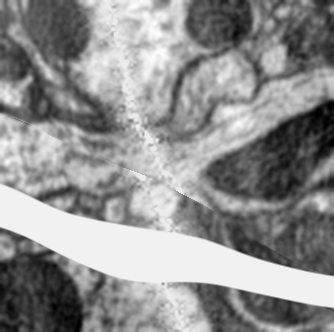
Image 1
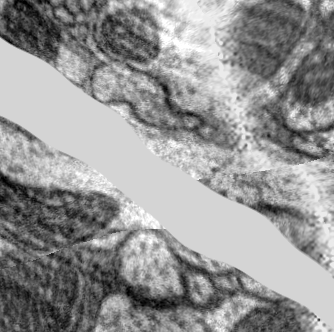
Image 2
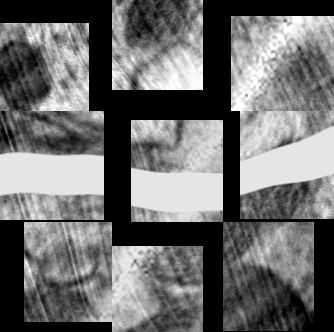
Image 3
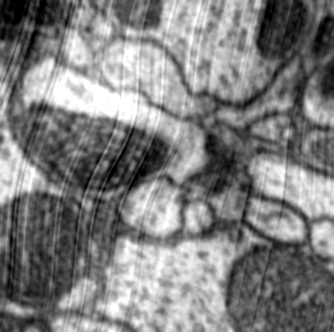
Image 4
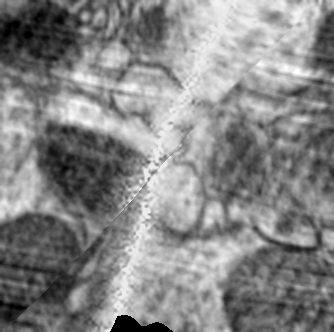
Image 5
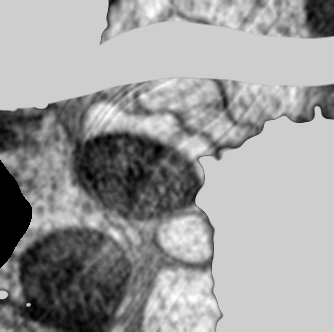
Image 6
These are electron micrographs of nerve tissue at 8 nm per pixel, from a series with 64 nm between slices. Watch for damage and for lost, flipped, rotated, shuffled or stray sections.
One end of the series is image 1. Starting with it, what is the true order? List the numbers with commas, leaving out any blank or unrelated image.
1, 2, 3, 4, 5, 6

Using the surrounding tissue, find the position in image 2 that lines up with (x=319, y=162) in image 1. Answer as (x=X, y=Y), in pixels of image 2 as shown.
(x=1, y=225)

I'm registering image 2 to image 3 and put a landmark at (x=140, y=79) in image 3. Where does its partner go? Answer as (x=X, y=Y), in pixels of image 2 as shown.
(x=156, y=84)

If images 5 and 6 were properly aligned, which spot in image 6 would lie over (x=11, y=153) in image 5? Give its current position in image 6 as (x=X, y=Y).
(x=46, y=176)

